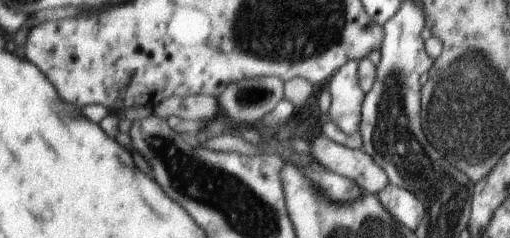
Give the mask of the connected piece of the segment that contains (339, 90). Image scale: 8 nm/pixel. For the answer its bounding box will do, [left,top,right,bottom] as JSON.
[327,60,366,134]

